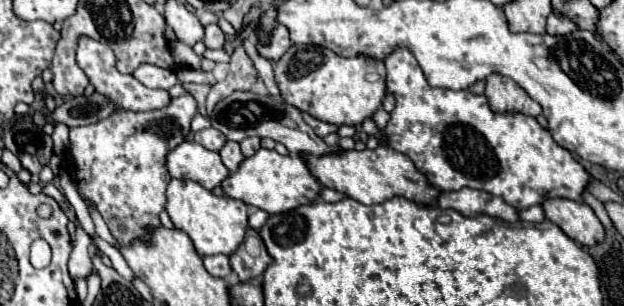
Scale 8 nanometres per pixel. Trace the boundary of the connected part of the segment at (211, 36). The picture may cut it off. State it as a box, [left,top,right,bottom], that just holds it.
[204,24,224,48]

